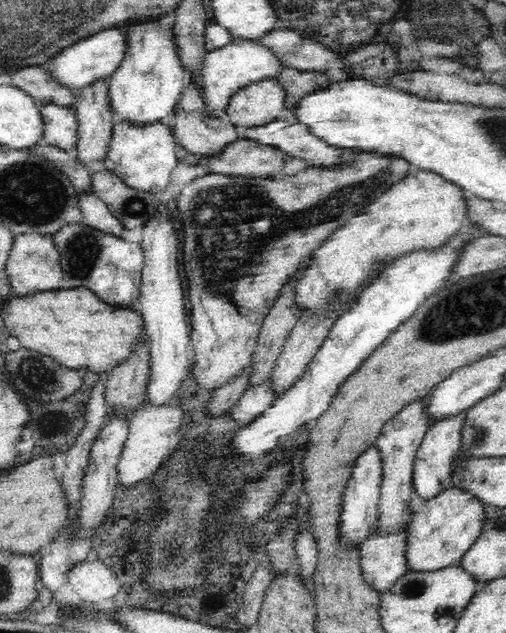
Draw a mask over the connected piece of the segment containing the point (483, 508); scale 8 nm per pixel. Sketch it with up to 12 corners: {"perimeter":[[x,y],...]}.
{"perimeter":[[456,486],[410,522],[409,570],[460,562],[487,528],[486,503]]}

